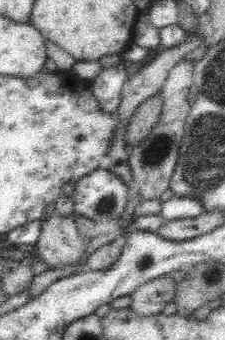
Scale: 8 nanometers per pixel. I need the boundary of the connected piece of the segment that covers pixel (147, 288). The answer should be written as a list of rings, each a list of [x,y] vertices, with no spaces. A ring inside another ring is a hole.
[[[170,274],[147,281],[130,293],[132,299],[130,308],[136,311],[137,315],[151,316],[160,313],[163,307],[172,301],[176,285],[177,282]]]

